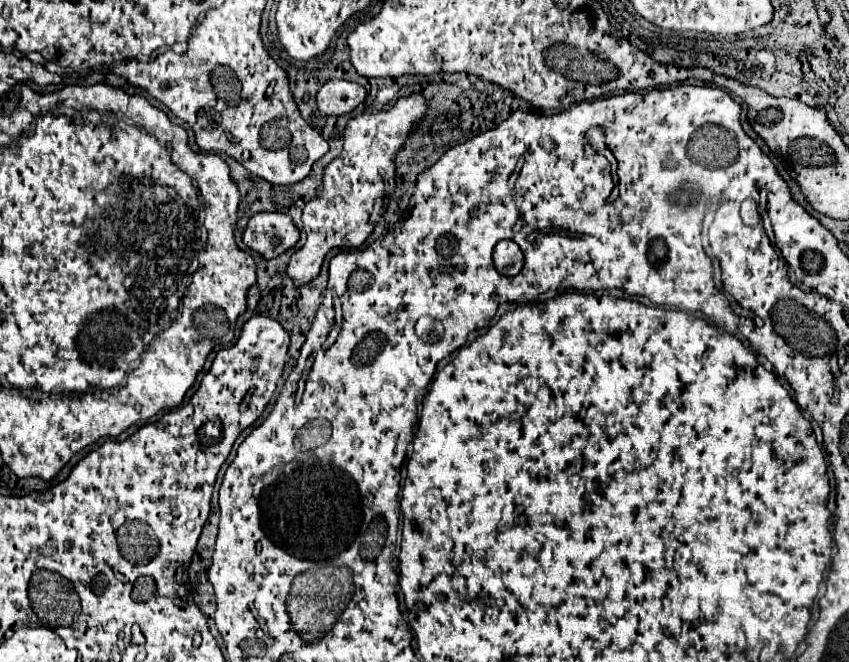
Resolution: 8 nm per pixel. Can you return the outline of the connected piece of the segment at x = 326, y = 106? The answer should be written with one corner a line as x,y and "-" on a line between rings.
341,79
327,81
317,91
317,107
323,115
343,115
351,113
359,103
363,103
367,91
359,83
349,83

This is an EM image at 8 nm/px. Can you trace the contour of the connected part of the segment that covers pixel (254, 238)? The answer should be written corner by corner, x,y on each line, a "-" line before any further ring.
257,213
243,231
243,243
265,259
285,253
299,241
299,229
285,213

